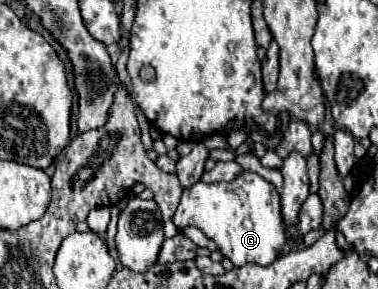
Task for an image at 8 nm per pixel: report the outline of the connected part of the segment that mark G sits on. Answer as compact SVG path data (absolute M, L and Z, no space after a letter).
M243 170L239 178L227 184L197 182L195 186L183 190L173 222L179 232L187 226L199 228L237 268L251 262L259 266L275 262L281 246L287 242L285 222L281 216L281 200L275 186L247 170Z

